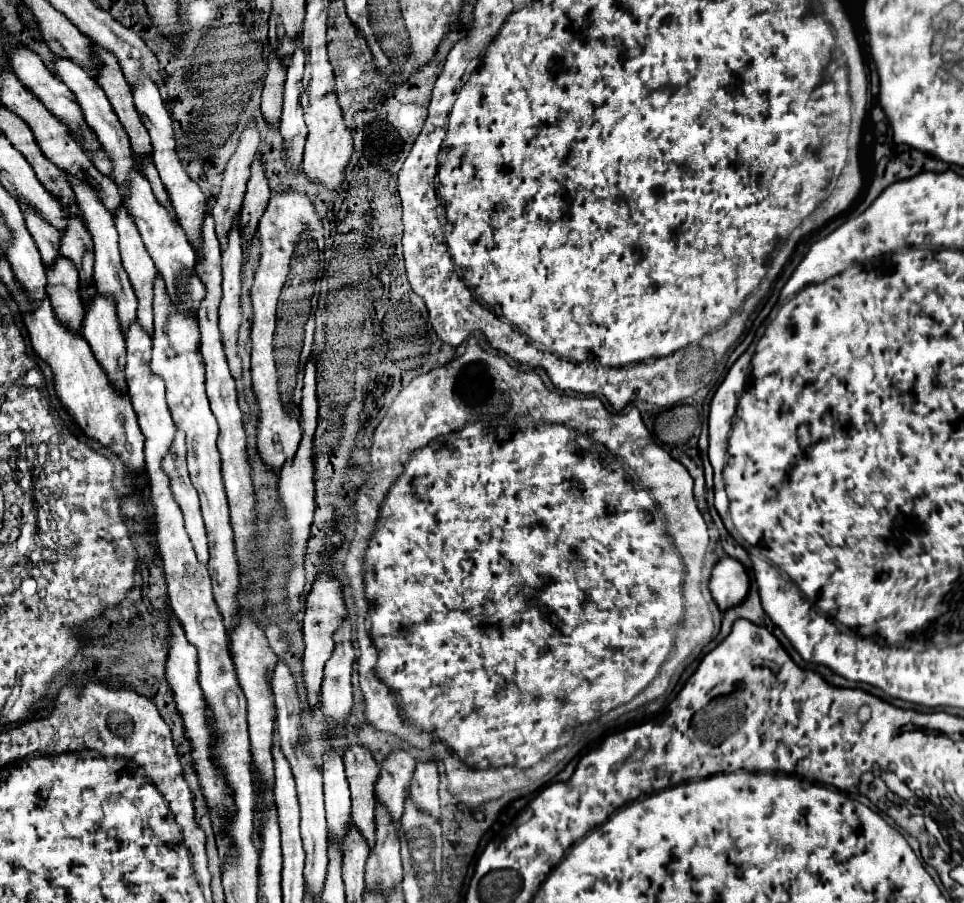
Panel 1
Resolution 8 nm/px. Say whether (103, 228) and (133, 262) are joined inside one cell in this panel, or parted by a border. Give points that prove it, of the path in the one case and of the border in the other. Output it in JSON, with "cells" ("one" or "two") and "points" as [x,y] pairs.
{"cells":"two","points":[[114,216],[114,223],[119,235],[121,260],[137,297],[137,322]]}

